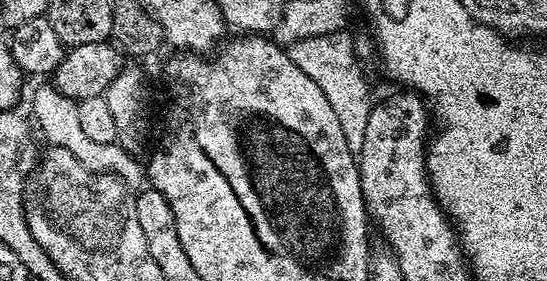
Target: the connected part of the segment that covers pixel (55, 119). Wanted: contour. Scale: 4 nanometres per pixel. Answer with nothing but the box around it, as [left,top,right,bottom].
[33,83,145,188]

